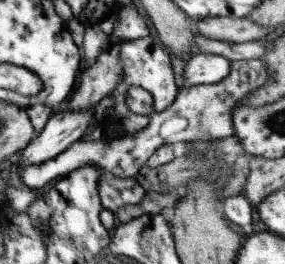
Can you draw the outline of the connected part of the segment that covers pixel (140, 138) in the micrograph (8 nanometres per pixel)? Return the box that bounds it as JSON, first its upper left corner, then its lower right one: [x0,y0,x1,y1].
[19,59,267,189]

